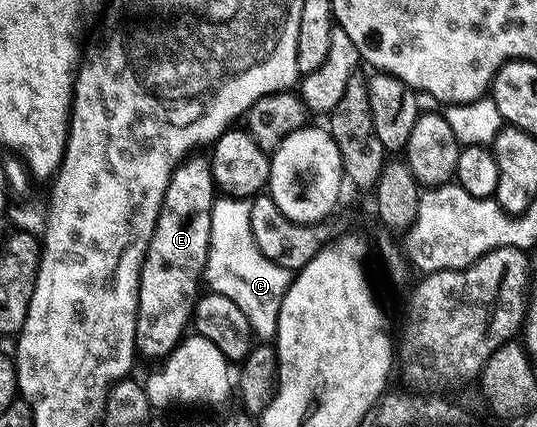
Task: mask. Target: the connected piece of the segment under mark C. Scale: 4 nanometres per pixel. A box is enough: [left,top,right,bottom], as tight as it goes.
[203,196,291,339]

